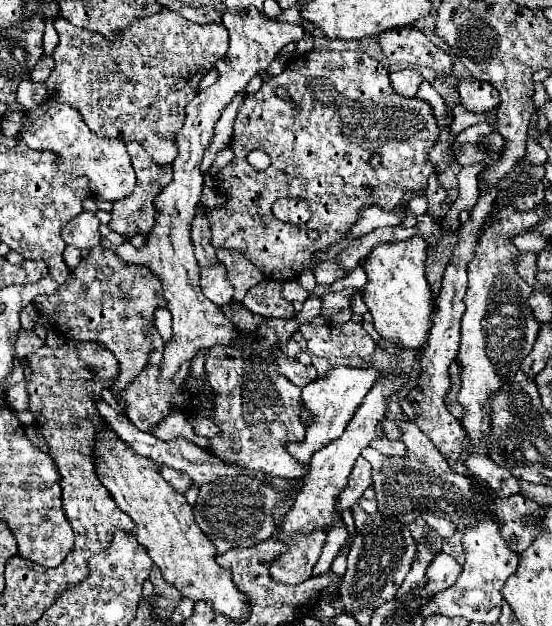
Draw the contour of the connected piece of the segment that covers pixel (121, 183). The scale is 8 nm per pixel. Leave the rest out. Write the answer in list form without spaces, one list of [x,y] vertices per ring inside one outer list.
[[[43,101],[37,109],[23,115],[21,139],[39,151],[53,151],[57,155],[57,169],[63,173],[85,175],[89,179],[89,189],[93,197],[101,201],[119,201],[127,197],[135,187],[135,173],[131,167],[131,157],[121,139],[97,137],[85,125],[81,113],[65,103]]]

